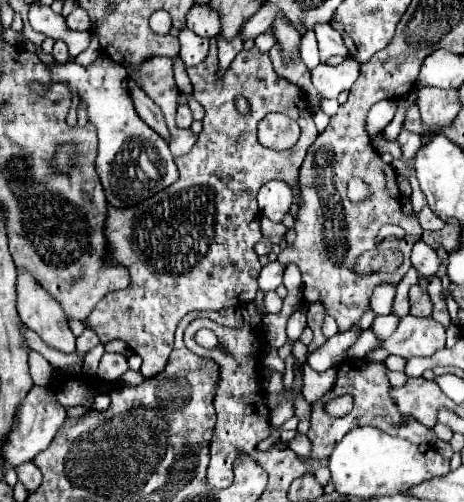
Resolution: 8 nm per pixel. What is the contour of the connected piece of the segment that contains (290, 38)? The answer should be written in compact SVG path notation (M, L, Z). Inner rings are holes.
M278 16L274 20L274 34L278 38L278 44L282 46L282 52L284 52L284 62L292 62L292 56L294 52L298 50L300 46L300 34L288 24L288 20L284 16Z

